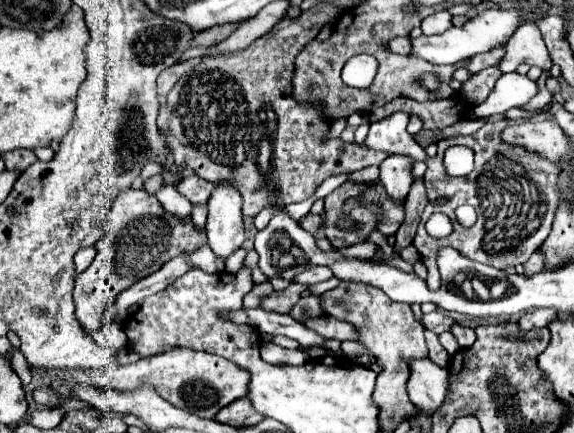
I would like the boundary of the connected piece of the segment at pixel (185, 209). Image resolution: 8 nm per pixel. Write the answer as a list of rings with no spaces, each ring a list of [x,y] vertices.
[[[181,176],[173,182],[173,184],[169,184],[169,186],[161,186],[161,190],[157,192],[157,200],[161,202],[161,206],[163,206],[163,210],[165,212],[169,212],[169,214],[173,214],[175,218],[179,218],[179,220],[189,220],[191,218],[191,202],[189,200],[185,200],[177,190],[175,190],[175,184],[181,180]]]

